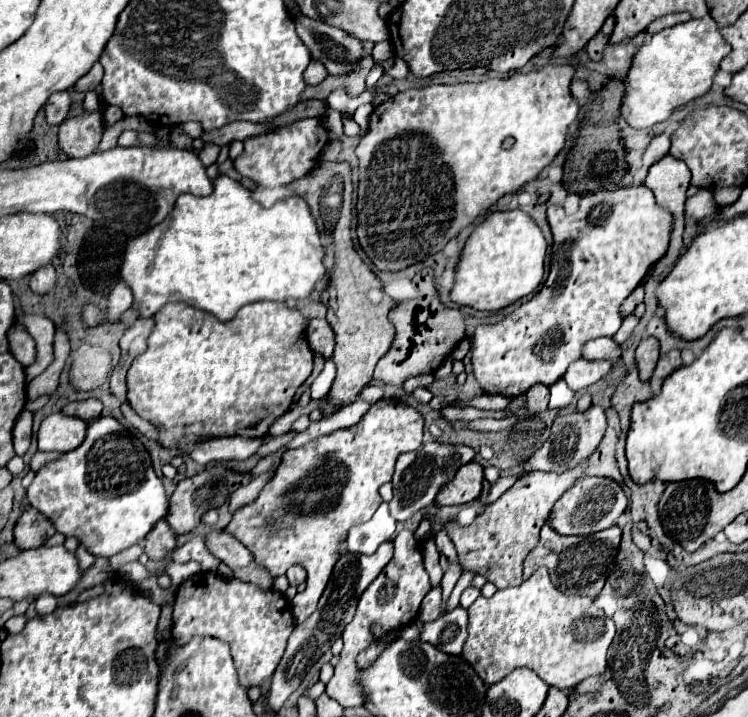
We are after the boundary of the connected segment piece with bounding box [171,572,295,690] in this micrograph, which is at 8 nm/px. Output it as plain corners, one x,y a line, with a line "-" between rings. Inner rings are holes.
199,572
185,580
175,594
173,638
177,638
177,642
189,642
193,636
211,636
227,642
231,646
239,684
245,690
261,686
273,676
279,660
283,658
293,626
295,618
285,594
277,590
265,592
259,586
237,578
223,578
219,572

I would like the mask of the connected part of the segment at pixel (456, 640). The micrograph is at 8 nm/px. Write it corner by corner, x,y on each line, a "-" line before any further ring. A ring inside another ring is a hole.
455,608
453,612
447,612
441,618
423,624
419,638
437,646
441,652
459,656
467,640
467,610

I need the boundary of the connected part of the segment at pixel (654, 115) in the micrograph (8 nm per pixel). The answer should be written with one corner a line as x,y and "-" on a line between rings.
711,16
689,20
653,34
633,56
621,102
621,116
635,130
651,128
667,120
673,110
703,96
711,88
719,62
729,52
731,46
723,40
717,22
713,22

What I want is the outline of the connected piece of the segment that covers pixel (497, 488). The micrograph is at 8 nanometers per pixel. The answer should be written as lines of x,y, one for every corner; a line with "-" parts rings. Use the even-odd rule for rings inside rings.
505,478
497,480
495,484
491,484
491,488
489,488
487,496
485,496
485,498
479,498
479,500
477,500
477,504
489,504
489,502
497,500
497,498
499,498
503,492
505,492

